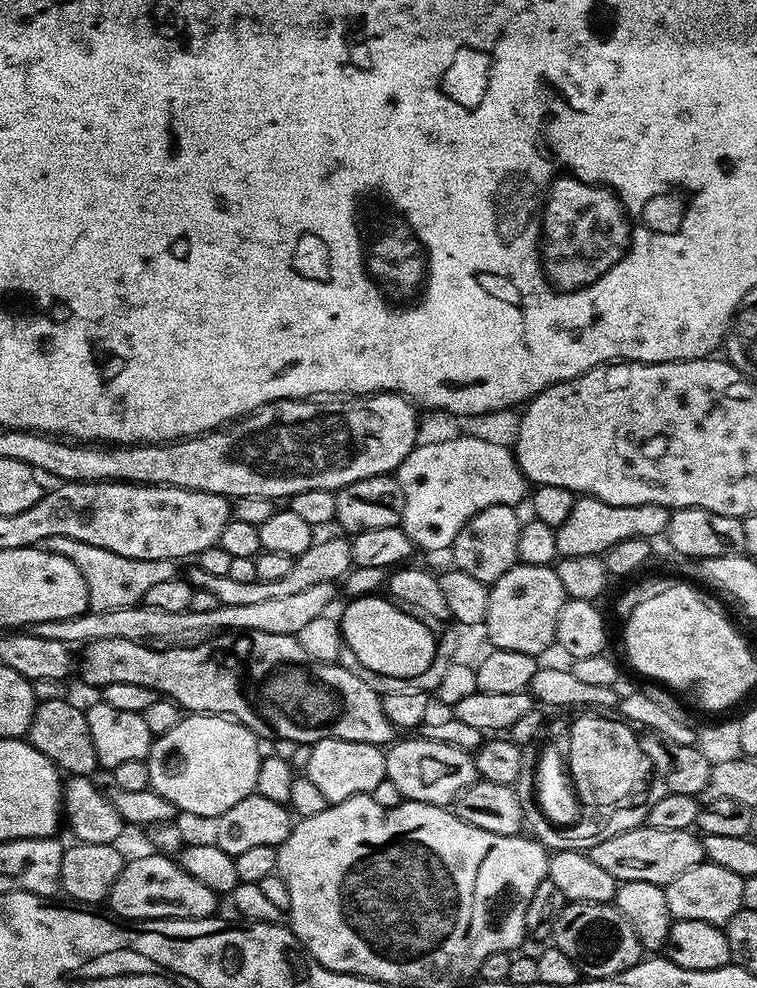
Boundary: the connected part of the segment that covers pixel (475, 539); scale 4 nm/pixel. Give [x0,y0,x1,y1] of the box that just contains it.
[450,504,522,586]

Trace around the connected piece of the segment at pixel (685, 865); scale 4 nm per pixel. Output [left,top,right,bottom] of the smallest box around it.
[587,826,705,886]

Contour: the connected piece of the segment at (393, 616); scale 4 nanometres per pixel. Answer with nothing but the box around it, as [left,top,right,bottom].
[339,594,432,676]

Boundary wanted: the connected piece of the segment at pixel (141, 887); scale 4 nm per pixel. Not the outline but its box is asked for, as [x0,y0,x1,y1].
[106,854,218,920]

